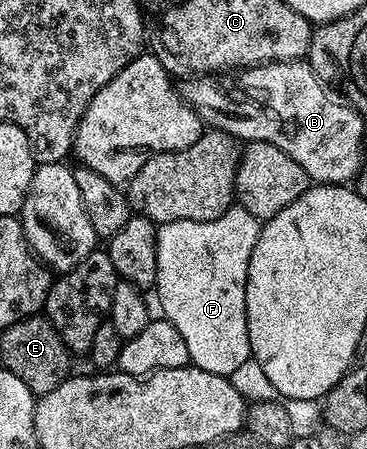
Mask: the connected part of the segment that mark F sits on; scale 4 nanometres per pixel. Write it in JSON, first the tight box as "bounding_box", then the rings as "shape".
{"bounding_box":[156,207,260,377],"shape":[[[232,207],[220,217],[211,221],[164,221],[158,225],[158,250],[156,251],[156,267],[158,268],[158,280],[156,290],[158,289],[158,305],[162,308],[161,316],[180,331],[184,338],[184,343],[188,346],[188,355],[190,364],[198,369],[212,371],[212,375],[229,377],[230,373],[236,371],[236,367],[245,360],[251,358],[250,355],[250,332],[246,322],[246,284],[248,283],[248,263],[252,259],[252,251],[256,247],[258,230],[260,222],[257,217],[251,215],[249,211],[241,207]]]}

